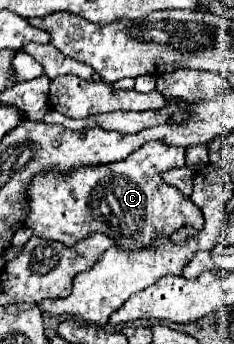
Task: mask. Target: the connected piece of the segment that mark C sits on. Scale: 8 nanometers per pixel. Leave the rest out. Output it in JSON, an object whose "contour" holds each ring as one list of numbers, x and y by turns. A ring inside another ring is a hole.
{"contour":[[145,143,125,161,105,167,79,167,69,175,45,173,35,177,29,189,27,227,43,239,61,241,67,247,87,239,91,233,103,233,115,239,115,247,123,251,141,251,155,247,155,239,167,237,181,229,185,221,203,221,201,211,169,185,161,173,183,167,185,149,167,147,167,143]]}

